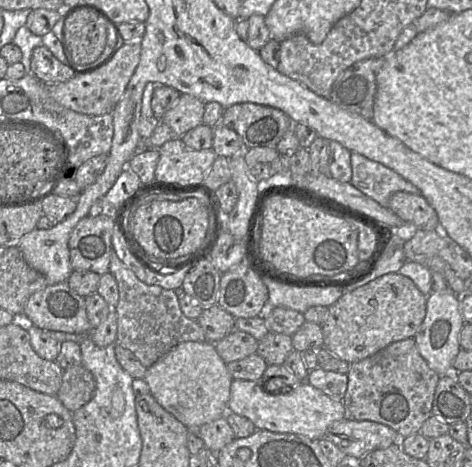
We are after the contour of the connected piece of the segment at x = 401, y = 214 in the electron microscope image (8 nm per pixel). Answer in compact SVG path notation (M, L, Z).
M394 192L389 197L387 208L404 222L414 224L417 229L432 231L439 225L435 210L422 195Z

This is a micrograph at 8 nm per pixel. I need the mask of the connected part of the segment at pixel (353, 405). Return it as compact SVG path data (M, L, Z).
M415 338L391 343L372 356L351 363L347 376L347 390L342 399L346 418L387 425L399 438L405 438L420 433L423 423L432 415L440 375L421 356Z

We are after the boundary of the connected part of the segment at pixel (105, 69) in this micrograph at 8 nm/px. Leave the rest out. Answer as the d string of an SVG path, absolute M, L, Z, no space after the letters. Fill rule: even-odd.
M125 41L115 52L109 54L105 63L97 70L74 75L67 81L44 83L46 91L60 105L86 115L104 115L113 112L140 61L140 41Z

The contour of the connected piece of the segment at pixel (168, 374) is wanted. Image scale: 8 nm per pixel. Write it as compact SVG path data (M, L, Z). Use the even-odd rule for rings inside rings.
M187 341L176 345L148 367L144 375L156 401L191 432L197 432L205 423L225 417L233 379L217 353L215 343L208 341Z

